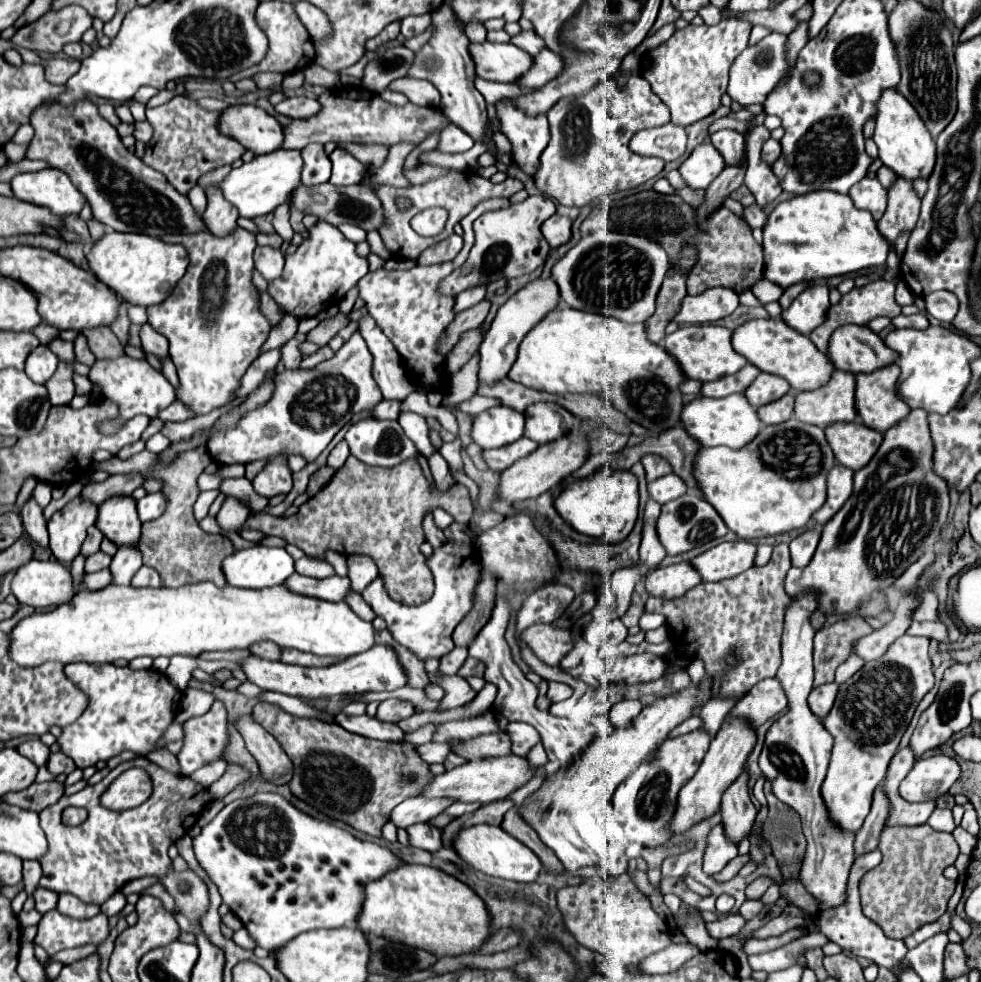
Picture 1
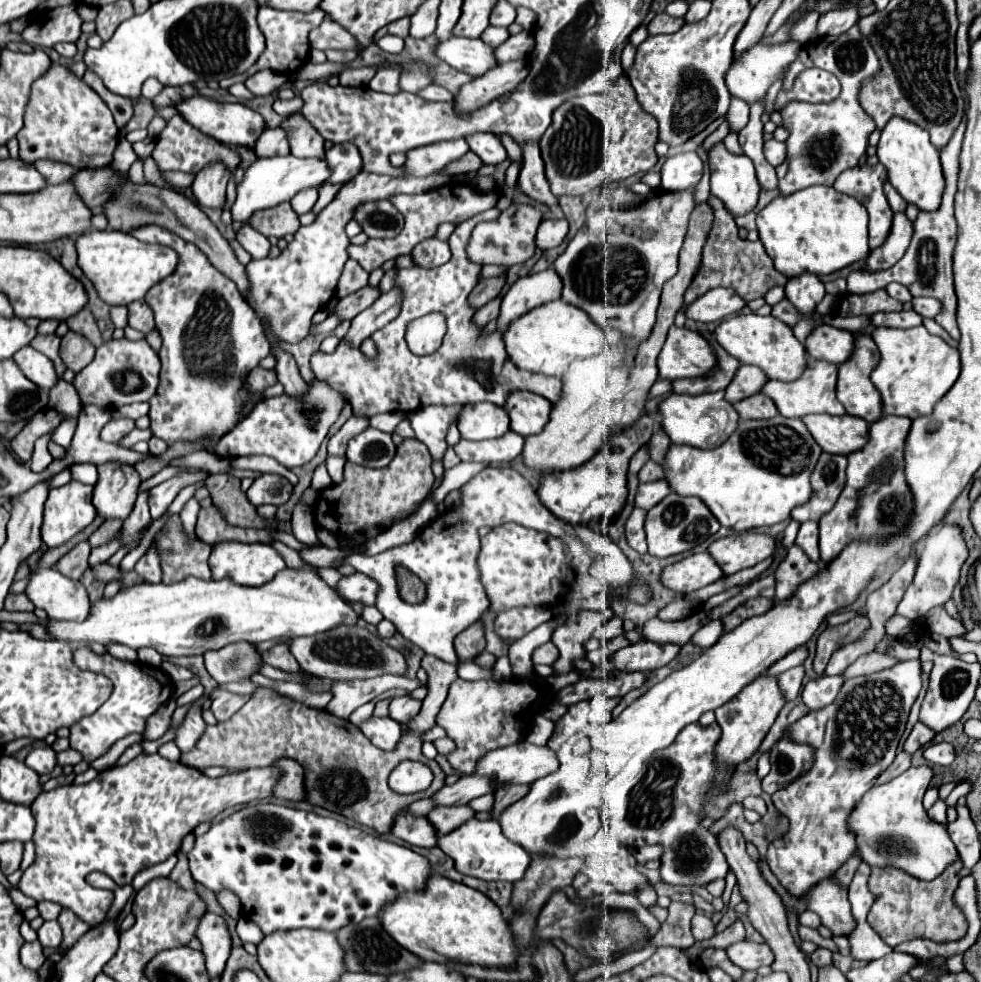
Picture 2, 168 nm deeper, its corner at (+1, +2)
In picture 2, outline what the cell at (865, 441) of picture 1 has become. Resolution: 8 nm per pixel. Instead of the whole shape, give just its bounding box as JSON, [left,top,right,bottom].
[801,415,869,455]

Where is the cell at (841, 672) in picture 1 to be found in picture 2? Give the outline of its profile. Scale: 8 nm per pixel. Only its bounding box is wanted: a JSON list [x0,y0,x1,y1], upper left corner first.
[843,653,899,677]

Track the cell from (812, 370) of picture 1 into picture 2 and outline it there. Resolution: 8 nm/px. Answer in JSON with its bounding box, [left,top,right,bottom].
[715,313,807,381]

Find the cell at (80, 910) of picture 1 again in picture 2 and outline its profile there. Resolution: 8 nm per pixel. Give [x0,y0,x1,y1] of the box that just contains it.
[57,909,89,953]

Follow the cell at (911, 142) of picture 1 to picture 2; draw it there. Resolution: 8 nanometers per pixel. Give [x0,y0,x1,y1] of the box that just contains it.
[877,117,945,211]

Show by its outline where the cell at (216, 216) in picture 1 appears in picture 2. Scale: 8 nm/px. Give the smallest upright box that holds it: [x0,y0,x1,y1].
[193,163,233,207]

